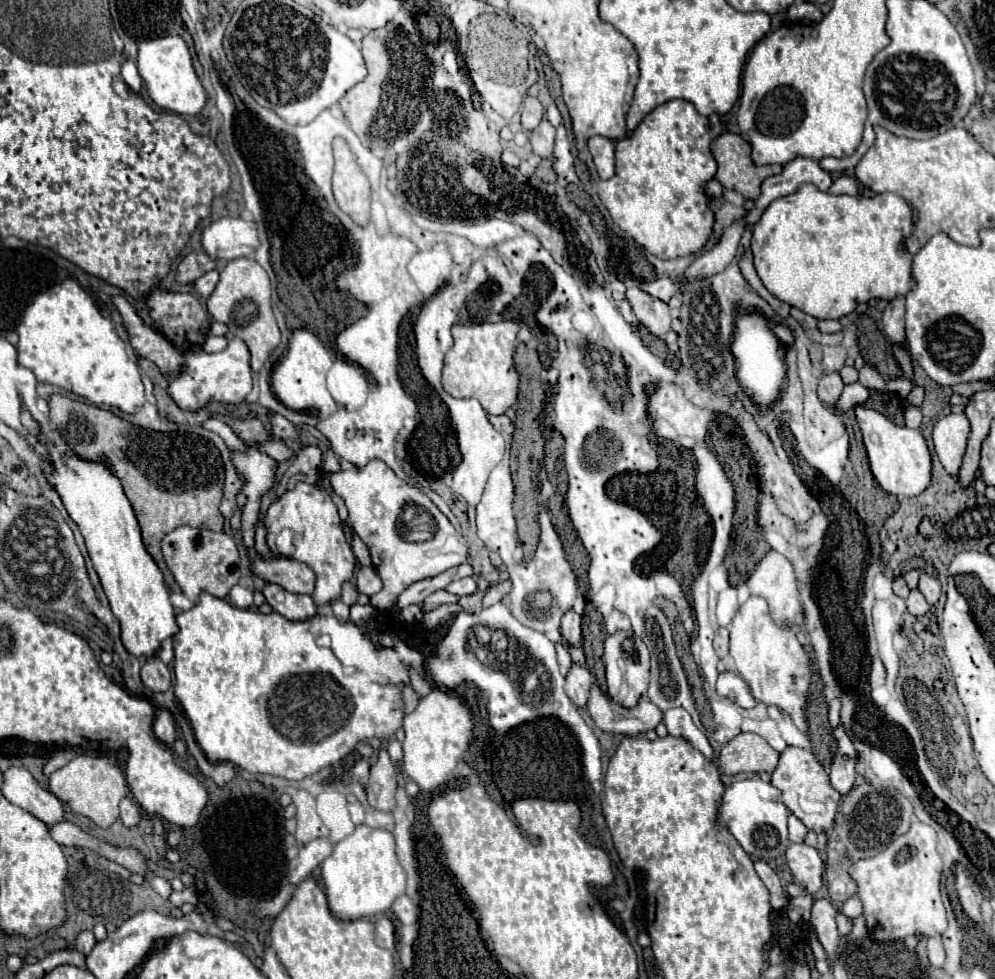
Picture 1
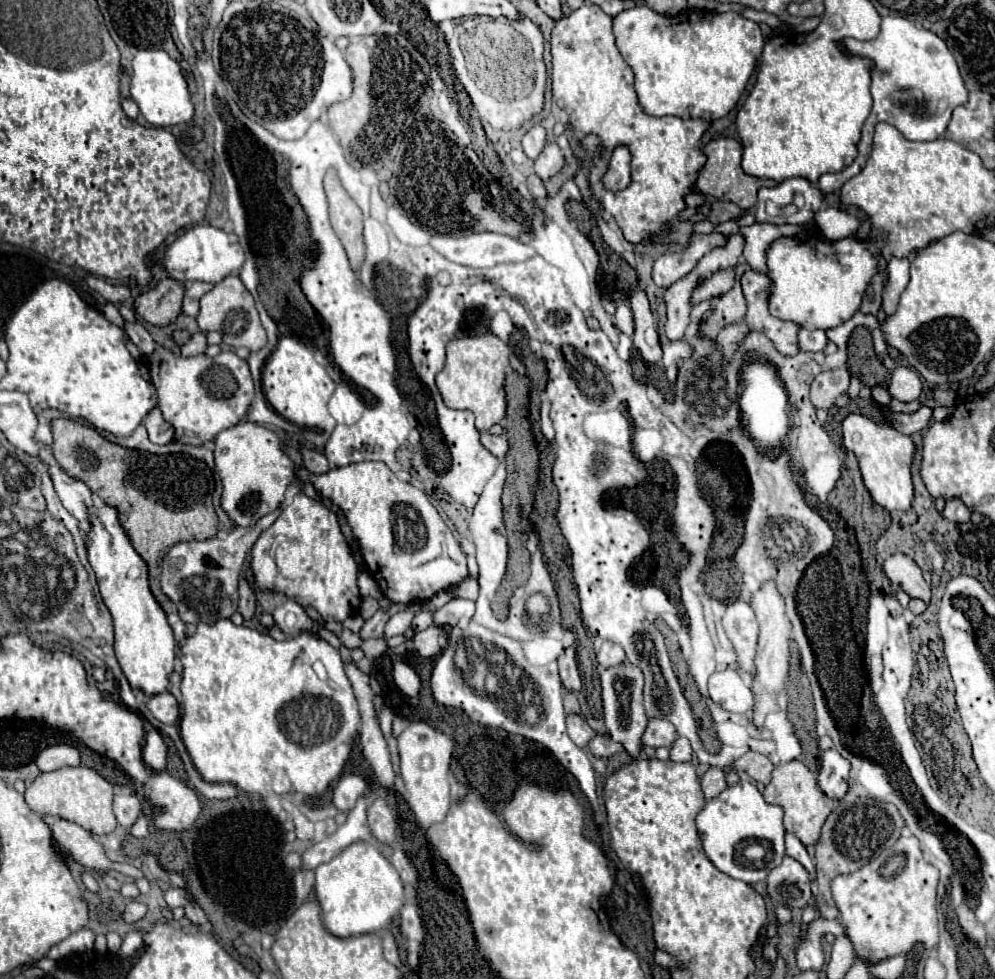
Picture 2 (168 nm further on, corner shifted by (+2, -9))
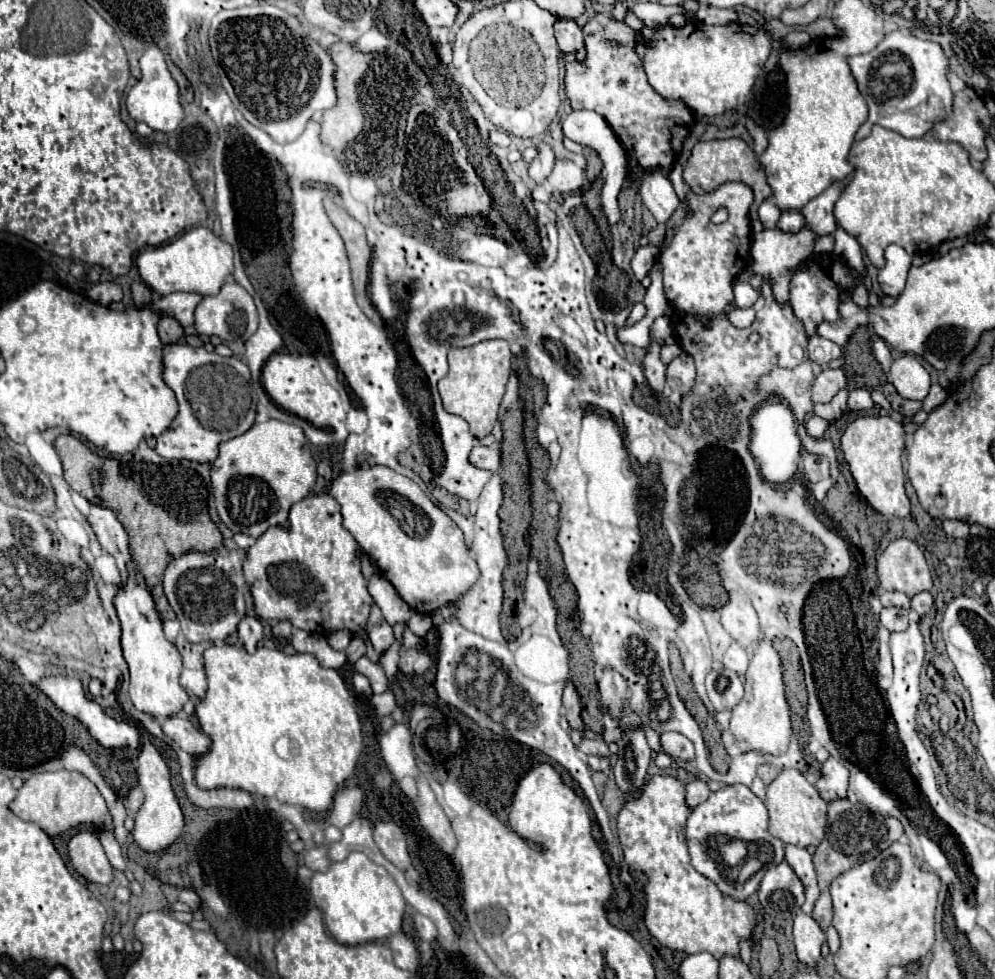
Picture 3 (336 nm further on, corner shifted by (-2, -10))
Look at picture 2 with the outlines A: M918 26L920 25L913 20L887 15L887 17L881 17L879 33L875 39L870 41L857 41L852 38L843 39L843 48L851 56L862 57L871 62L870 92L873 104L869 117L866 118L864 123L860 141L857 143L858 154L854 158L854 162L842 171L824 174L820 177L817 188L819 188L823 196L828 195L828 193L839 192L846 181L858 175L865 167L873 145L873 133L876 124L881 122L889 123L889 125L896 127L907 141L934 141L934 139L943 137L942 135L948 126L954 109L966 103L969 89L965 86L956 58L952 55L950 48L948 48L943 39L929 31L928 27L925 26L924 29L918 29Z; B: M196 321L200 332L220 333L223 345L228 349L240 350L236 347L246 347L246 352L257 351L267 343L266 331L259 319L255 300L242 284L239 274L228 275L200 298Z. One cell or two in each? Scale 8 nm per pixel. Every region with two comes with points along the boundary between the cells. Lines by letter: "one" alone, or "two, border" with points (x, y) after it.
A: one
B: one

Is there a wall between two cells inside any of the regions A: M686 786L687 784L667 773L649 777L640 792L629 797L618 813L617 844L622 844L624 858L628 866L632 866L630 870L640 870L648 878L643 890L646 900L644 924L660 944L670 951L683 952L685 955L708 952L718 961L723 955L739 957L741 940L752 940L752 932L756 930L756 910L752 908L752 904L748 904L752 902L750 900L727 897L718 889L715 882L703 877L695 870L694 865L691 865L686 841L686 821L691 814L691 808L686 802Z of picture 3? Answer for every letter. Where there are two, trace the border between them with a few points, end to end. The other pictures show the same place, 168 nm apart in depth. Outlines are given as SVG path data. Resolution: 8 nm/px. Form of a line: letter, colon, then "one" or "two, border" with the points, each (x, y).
A: one

